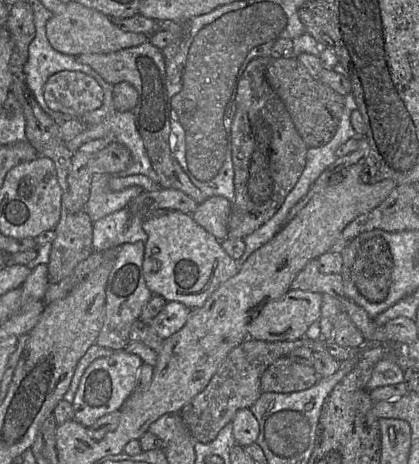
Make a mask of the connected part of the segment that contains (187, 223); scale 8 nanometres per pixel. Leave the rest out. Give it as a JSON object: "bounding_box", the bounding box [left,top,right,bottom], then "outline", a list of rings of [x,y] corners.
{"bounding_box":[143,211,240,310],"outline":[[[170,211],[162,216],[147,217],[143,228],[148,235],[145,243],[143,271],[149,290],[162,296],[167,302],[177,301],[191,310],[204,305],[209,296],[228,278],[234,276],[240,263],[223,249],[222,241],[199,225],[192,215],[180,211]]]}

